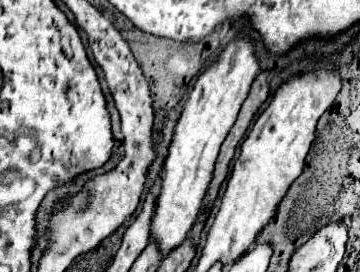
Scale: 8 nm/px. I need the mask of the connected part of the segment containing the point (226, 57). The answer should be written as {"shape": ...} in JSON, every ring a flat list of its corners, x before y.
{"shape":[[238,36,224,48,216,64,208,66,204,74,198,76,184,104,182,116,174,128,174,140,170,144,170,154,164,162,162,186,150,222,148,242,154,242,162,256,178,248,192,230,196,216,202,208,202,198,212,180,214,162,218,158,220,146,228,136,232,124,236,122,238,110,246,100,256,74,258,60,254,56,254,46,248,38]]}

